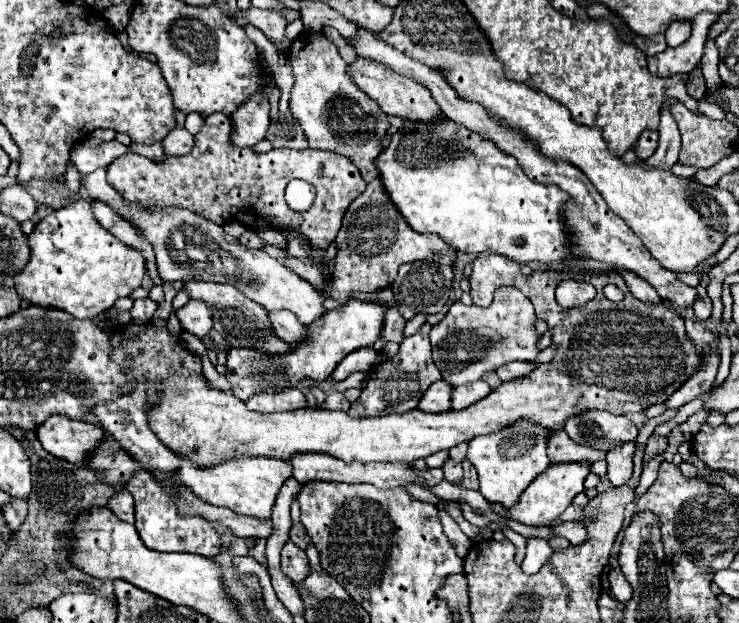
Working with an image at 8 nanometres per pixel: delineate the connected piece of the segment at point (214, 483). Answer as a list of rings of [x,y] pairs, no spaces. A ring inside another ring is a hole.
[[[252,458],[252,460],[230,460],[216,468],[196,468],[190,460],[182,460],[182,468],[176,472],[176,482],[188,486],[198,498],[212,506],[230,508],[236,514],[252,516],[258,520],[270,520],[278,490],[292,476],[292,466],[286,460],[276,458]]]

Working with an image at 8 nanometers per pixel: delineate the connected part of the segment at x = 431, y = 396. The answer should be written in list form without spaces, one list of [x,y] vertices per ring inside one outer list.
[[[440,380],[424,392],[418,408],[422,412],[432,412],[432,414],[446,412],[446,410],[450,410],[450,394],[452,394],[452,386],[444,380]]]

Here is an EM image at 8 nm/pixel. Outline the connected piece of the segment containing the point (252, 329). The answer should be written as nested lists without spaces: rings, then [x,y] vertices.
[[[188,280],[184,282],[184,290],[192,300],[204,300],[208,306],[214,308],[212,322],[214,330],[224,338],[228,346],[240,346],[240,348],[256,348],[260,352],[268,354],[284,354],[290,350],[290,344],[280,340],[274,332],[272,326],[268,324],[268,312],[260,308],[260,304],[240,296],[234,286],[228,284],[216,284],[216,282],[198,282],[198,280]]]

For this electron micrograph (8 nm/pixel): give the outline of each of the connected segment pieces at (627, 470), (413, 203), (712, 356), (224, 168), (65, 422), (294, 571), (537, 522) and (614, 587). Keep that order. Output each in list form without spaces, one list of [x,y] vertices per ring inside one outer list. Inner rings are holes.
[[[620,444],[620,448],[614,448],[606,454],[608,462],[608,480],[612,486],[624,486],[632,476],[632,456],[634,456],[634,444]]]
[[[452,120],[404,126],[392,136],[390,144],[376,158],[376,168],[386,194],[400,210],[408,226],[416,232],[438,234],[446,244],[460,252],[496,252],[518,264],[538,262],[546,266],[574,256],[568,246],[564,220],[560,220],[560,210],[564,210],[568,194],[556,186],[544,186],[530,180],[512,156],[500,152],[496,144],[468,132],[464,126]]]
[[[718,334],[716,340],[710,344],[710,352],[708,352],[708,360],[704,360],[704,368],[700,368],[700,372],[696,372],[696,376],[692,376],[680,390],[676,390],[664,404],[670,410],[678,410],[684,404],[688,404],[690,400],[694,400],[696,396],[708,392],[716,380],[716,372],[718,372],[718,364],[720,364],[720,352],[716,348],[718,342]]]
[[[212,114],[204,120],[202,130],[194,136],[196,142],[194,142],[192,152],[188,152],[186,156],[178,156],[178,158],[166,158],[164,162],[152,162],[140,154],[122,156],[120,160],[112,162],[108,168],[108,184],[128,204],[138,204],[148,210],[160,210],[160,208],[172,208],[172,206],[188,208],[190,212],[196,212],[198,216],[210,222],[216,222],[220,226],[224,226],[226,222],[240,222],[252,228],[254,232],[264,230],[264,228],[296,230],[302,236],[306,236],[306,240],[314,248],[326,250],[334,242],[340,230],[340,224],[342,224],[342,216],[348,210],[350,202],[356,200],[366,188],[366,182],[360,176],[358,168],[348,158],[336,156],[328,150],[306,148],[306,150],[270,150],[266,154],[256,154],[250,148],[232,146],[230,132],[232,132],[230,118],[224,114]],[[294,178],[302,178],[316,188],[316,200],[306,212],[290,210],[290,206],[284,200],[286,184]]]
[[[50,416],[36,430],[36,436],[46,452],[72,462],[74,466],[84,466],[86,460],[94,454],[96,446],[104,440],[104,430],[88,422]]]
[[[286,542],[282,548],[282,572],[292,580],[292,582],[302,582],[304,578],[308,578],[310,574],[310,566],[308,566],[308,556],[304,550],[300,550],[294,542]]]
[[[570,462],[570,464],[550,464],[544,474],[536,476],[532,484],[522,492],[520,502],[510,508],[512,520],[530,524],[530,526],[542,526],[550,524],[554,518],[558,518],[574,500],[576,494],[584,490],[584,480],[590,474],[590,464],[588,462]]]
[[[612,568],[608,578],[610,578],[610,592],[612,592],[612,596],[616,600],[620,600],[620,602],[628,602],[628,596],[632,596],[632,586],[626,582],[624,574],[620,572],[620,568]]]

